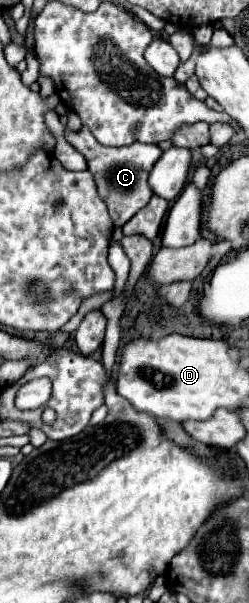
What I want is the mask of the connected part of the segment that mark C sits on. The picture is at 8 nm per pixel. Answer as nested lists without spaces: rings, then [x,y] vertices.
[[[85,126],[77,132],[65,130],[65,138],[69,140],[71,146],[75,146],[87,158],[89,172],[95,176],[97,190],[99,190],[101,198],[107,202],[109,216],[115,226],[121,228],[129,218],[133,218],[141,208],[147,206],[149,198],[153,196],[151,188],[147,186],[147,176],[151,172],[151,166],[157,162],[157,158],[161,154],[161,148],[157,144],[133,142],[131,146],[111,148],[111,146],[99,144]]]

